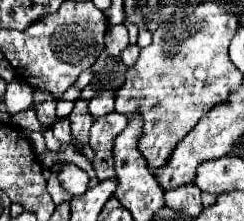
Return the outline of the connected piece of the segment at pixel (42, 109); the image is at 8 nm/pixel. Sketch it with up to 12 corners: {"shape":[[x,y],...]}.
{"shape":[[55,100],[35,108],[43,128],[55,122]]}

